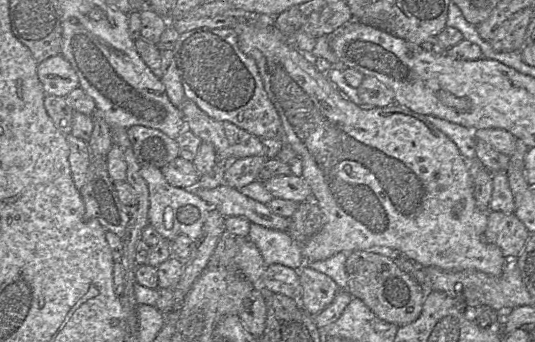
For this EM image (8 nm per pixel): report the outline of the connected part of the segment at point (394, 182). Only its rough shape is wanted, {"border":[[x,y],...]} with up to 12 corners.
{"border":[[273,18],[234,29],[323,214],[305,261],[389,248],[501,275],[469,161],[353,103]]}

